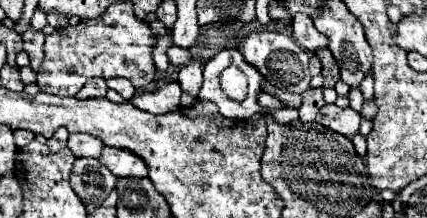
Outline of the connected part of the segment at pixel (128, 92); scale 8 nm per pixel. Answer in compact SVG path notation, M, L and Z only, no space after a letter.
M114 78L114 80L108 80L106 84L108 84L110 90L116 90L124 100L130 100L136 94L136 88L124 78Z

